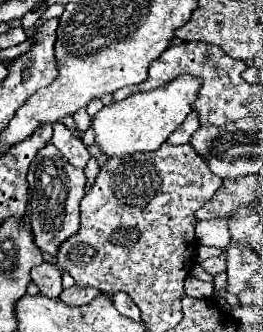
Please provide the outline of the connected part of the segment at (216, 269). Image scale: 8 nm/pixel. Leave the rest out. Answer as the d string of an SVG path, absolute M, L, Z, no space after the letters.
M222 253L220 257L206 259L206 261L202 263L202 267L204 267L210 275L218 275L218 273L222 273L222 271L226 269L226 259L224 259L224 253Z

